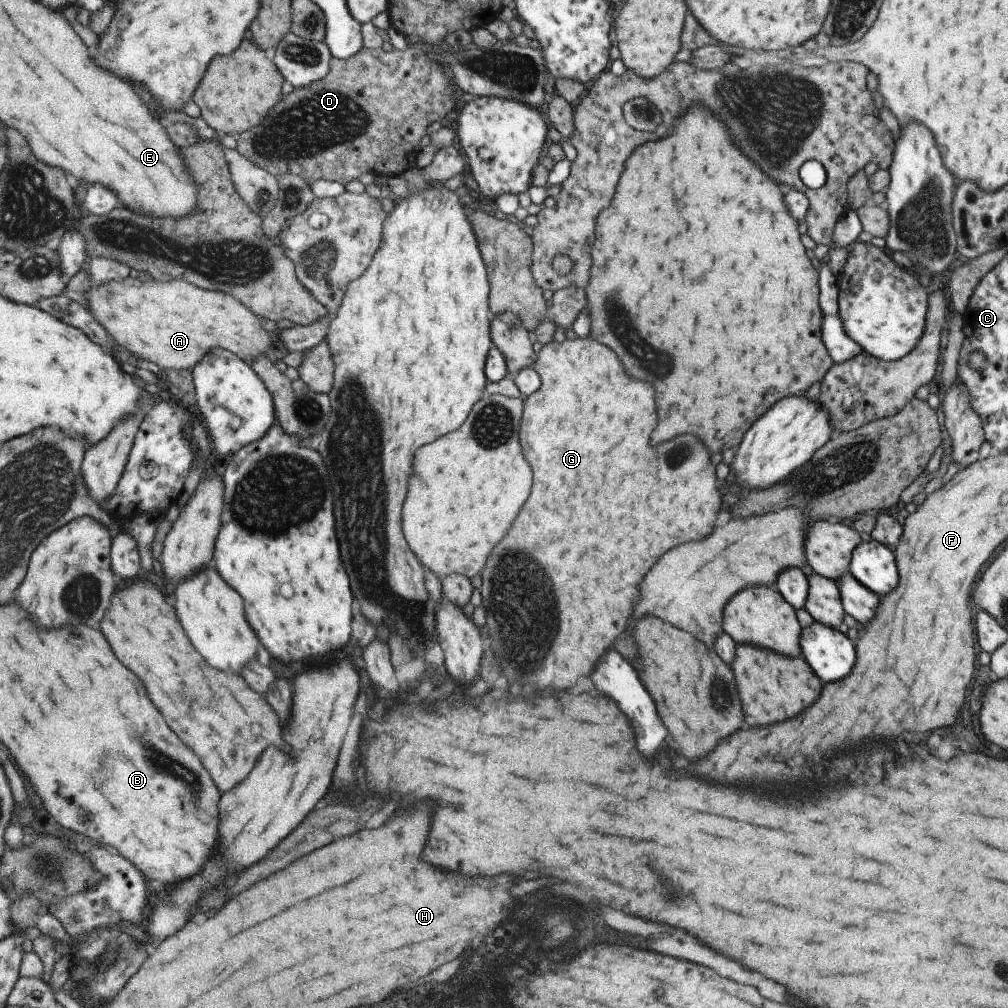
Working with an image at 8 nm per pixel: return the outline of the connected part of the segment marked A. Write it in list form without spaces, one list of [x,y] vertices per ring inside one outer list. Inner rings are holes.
[[[139,278],[126,279],[107,283],[106,286],[92,284],[86,292],[88,311],[111,333],[111,336],[125,348],[123,351],[146,358],[147,361],[165,368],[194,368],[211,351],[222,348],[234,352],[246,362],[258,359],[265,353],[267,347],[277,350],[277,341],[274,333],[262,329],[259,316],[255,316],[245,305],[234,296],[223,291],[204,289],[183,279],[170,281],[141,282]]]

